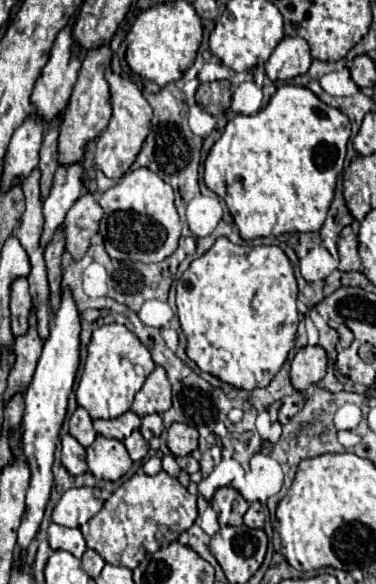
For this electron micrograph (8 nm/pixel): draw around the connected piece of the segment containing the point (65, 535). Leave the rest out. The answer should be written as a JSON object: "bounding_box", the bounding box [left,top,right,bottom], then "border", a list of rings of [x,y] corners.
{"bounding_box":[48,523,86,559],"border":[[[50,523],[48,543],[54,551],[62,549],[62,551],[72,553],[78,559],[86,551],[86,543],[84,543],[84,537],[82,537],[80,529],[70,529],[70,527],[64,527],[64,525],[58,525],[58,523]]]}

